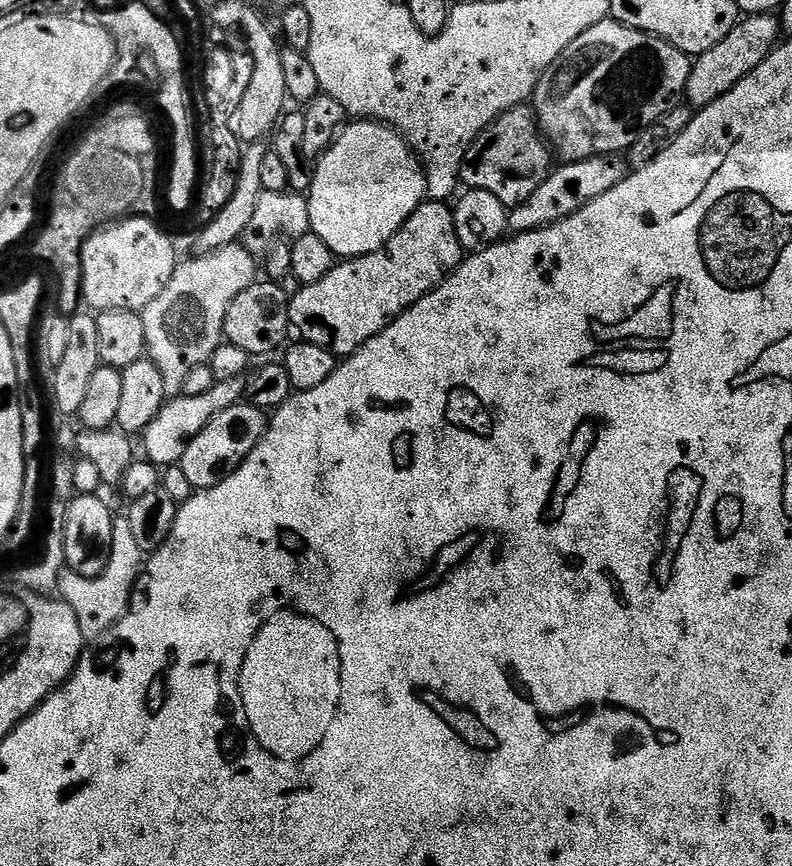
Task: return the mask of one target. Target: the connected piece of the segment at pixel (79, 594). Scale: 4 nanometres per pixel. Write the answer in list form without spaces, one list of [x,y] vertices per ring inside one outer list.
[[[120,514],[114,522],[114,546],[110,550],[110,562],[106,570],[102,570],[102,574],[86,578],[77,572],[61,571],[59,599],[65,600],[70,610],[74,610],[74,618],[78,618],[78,626],[85,641],[92,642],[105,636],[128,613],[132,594],[136,590],[145,563],[146,554],[138,546],[134,533],[130,531],[127,515]]]

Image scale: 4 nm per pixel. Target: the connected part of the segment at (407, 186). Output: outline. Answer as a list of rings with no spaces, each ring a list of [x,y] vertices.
[[[357,119],[345,127],[344,131],[336,137],[336,141],[330,146],[330,150],[326,150],[315,165],[312,174],[312,189],[306,193],[309,206],[309,222],[311,224],[310,232],[317,235],[318,238],[322,238],[322,241],[326,242],[326,246],[337,257],[351,258],[354,256],[365,256],[374,250],[378,250],[386,242],[390,242],[390,238],[394,238],[394,234],[404,225],[406,218],[410,218],[410,214],[414,214],[414,210],[418,210],[418,206],[425,203],[427,194],[428,183],[424,177],[424,166],[421,164],[419,156],[408,145],[408,141],[396,129],[388,127],[387,124],[381,124],[374,120]]]

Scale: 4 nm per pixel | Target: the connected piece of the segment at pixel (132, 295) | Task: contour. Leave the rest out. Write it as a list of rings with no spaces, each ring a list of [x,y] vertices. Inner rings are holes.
[[[134,216],[113,223],[111,226],[105,226],[93,232],[88,237],[88,241],[84,243],[84,249],[80,252],[80,291],[82,293],[83,303],[97,313],[109,312],[110,310],[126,310],[127,312],[143,313],[144,308],[150,306],[150,302],[154,302],[154,298],[158,298],[158,294],[162,294],[162,290],[168,285],[170,278],[174,274],[177,263],[178,255],[176,256],[176,248],[172,245],[171,238],[152,221],[152,218],[148,216]]]

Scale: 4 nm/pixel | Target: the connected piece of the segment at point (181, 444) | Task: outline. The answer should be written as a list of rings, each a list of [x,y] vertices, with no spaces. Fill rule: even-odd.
[[[244,376],[238,378],[229,378],[226,382],[217,380],[210,390],[205,390],[203,394],[197,394],[194,398],[183,394],[169,399],[158,410],[154,422],[146,426],[142,433],[144,439],[144,452],[149,461],[156,466],[167,466],[170,464],[179,464],[182,454],[186,454],[186,446],[206,426],[210,426],[210,418],[218,418],[222,410],[230,410],[230,406],[241,403],[244,400],[244,385],[246,383]]]

